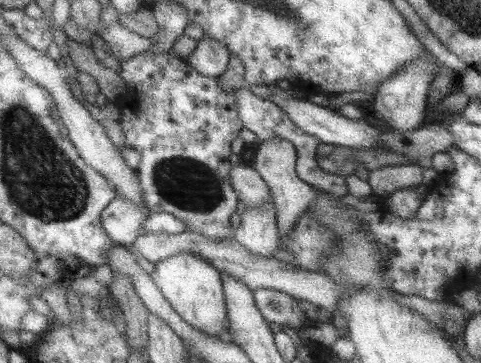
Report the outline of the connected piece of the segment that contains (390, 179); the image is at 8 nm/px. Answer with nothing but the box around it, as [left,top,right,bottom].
[368,164,424,196]

